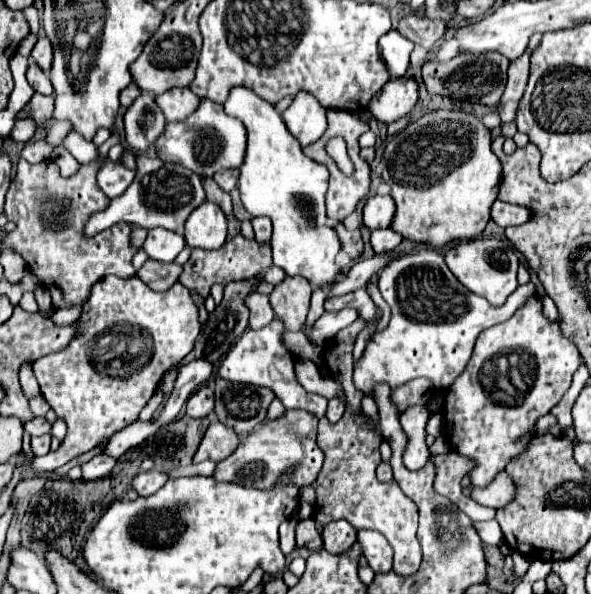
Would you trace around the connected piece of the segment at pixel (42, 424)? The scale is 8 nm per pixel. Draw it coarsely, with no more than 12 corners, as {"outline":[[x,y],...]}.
{"outline":[[45,417],[25,423],[31,435],[49,435],[51,423]]}

